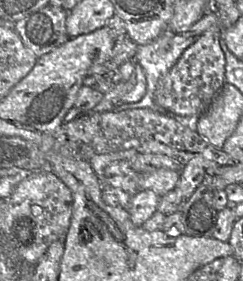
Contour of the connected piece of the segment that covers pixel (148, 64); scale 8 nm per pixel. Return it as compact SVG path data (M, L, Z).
M167 28L154 41L146 45L138 45L134 62L138 62L141 65L146 77L147 88L145 96L139 102L120 104L114 109L114 112L120 112L125 109L147 108L173 118L187 127L192 127L196 119L174 114L161 107L156 102L155 92L168 71L196 39L197 37L185 38Z

